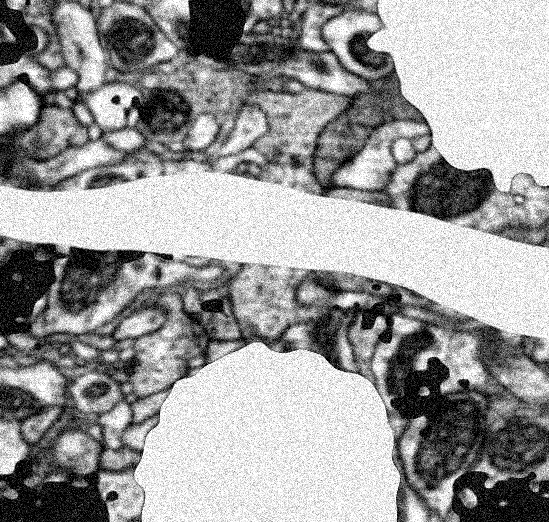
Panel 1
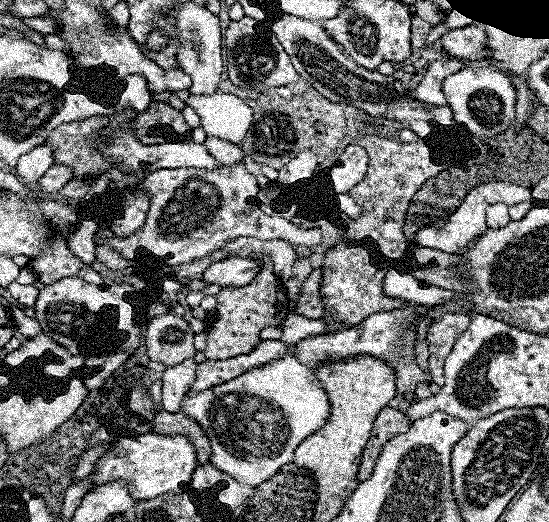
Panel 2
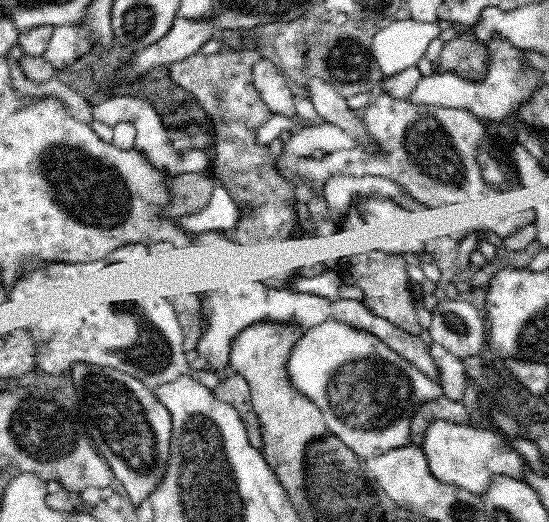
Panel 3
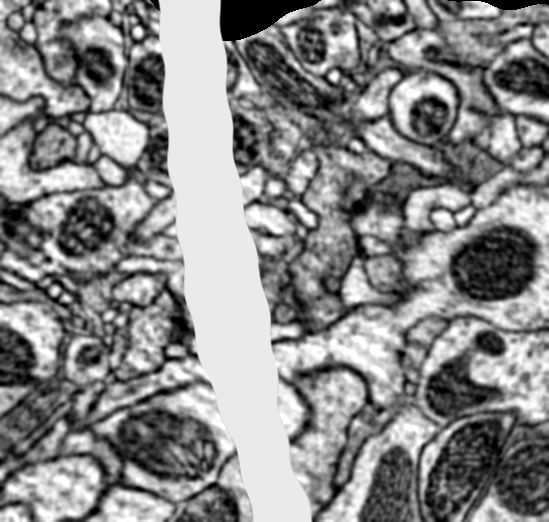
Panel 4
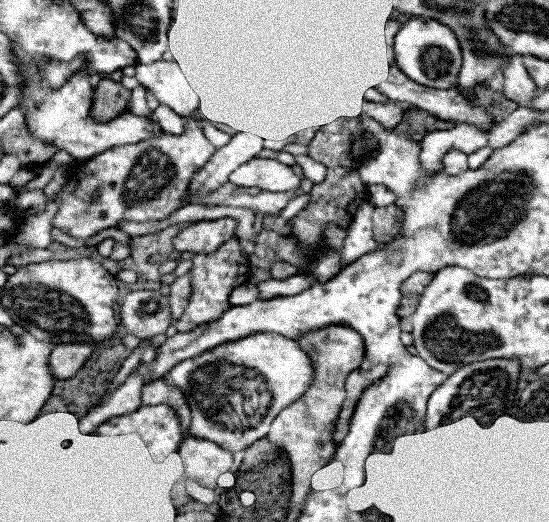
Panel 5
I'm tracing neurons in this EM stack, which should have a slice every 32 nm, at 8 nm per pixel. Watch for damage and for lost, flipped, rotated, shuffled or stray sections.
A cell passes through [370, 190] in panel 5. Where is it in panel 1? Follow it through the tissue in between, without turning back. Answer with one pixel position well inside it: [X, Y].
[368, 170]

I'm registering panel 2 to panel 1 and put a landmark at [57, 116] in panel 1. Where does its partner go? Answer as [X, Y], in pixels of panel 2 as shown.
[166, 111]

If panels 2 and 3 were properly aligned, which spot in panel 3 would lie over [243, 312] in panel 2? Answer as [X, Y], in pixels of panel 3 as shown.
[382, 277]

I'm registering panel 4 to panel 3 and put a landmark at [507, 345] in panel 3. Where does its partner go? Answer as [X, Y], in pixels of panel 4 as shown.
[39, 365]

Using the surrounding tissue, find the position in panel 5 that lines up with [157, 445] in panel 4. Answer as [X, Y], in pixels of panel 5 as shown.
[216, 396]

